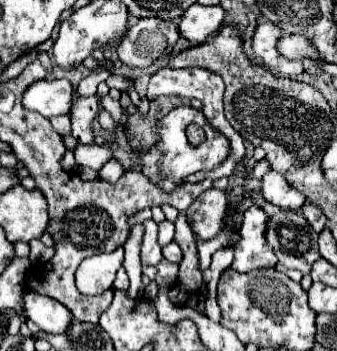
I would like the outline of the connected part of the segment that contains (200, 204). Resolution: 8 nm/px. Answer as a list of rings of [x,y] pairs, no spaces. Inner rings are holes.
[[[210,188],[202,192],[186,210],[188,222],[198,238],[210,240],[222,232],[222,218],[226,216],[226,192]]]

